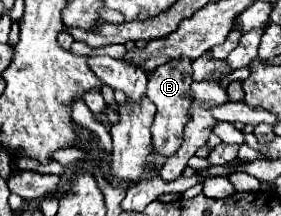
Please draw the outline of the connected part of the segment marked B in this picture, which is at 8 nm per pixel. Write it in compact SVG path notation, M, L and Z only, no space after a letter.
M177 57L177 59L169 59L165 65L157 67L151 75L149 75L149 83L147 83L147 97L157 105L157 115L155 115L155 123L151 127L151 135L153 135L153 145L155 151L159 151L165 157L171 157L183 143L183 129L187 125L187 121L191 121L191 113L189 107L193 103L193 95L191 95L191 63L193 59L187 57Z

